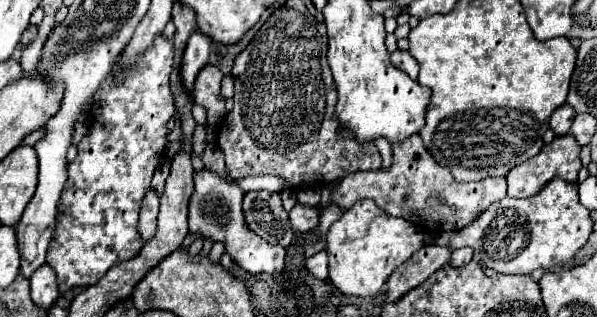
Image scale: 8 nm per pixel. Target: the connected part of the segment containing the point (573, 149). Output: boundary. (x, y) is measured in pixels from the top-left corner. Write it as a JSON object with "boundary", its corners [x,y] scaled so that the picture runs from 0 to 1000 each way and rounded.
{"boundary":[[[956,420],[950,426],[940,426],[940,432],[930,432],[920,457],[913,457],[906,470],[906,483],[899,483],[893,502],[883,502],[879,514],[866,521],[863,533],[853,539],[849,552],[849,577],[853,577],[853,603],[849,615],[853,621],[889,621],[896,609],[903,609],[916,571],[923,571],[926,558],[940,558],[946,565],[950,577],[963,577],[966,571],[966,546],[973,533],[973,502],[970,502],[970,451],[956,432]]]}

